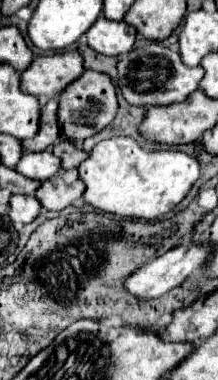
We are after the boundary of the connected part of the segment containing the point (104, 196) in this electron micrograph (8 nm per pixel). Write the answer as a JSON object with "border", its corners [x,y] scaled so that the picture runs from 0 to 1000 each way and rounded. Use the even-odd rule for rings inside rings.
{"border":[[[532,358],[450,374],[404,421],[367,432],[367,468],[394,484],[385,526],[468,558],[514,558],[587,574],[716,579],[817,542],[927,463],[908,411],[771,389],[670,395],[615,363]]]}

